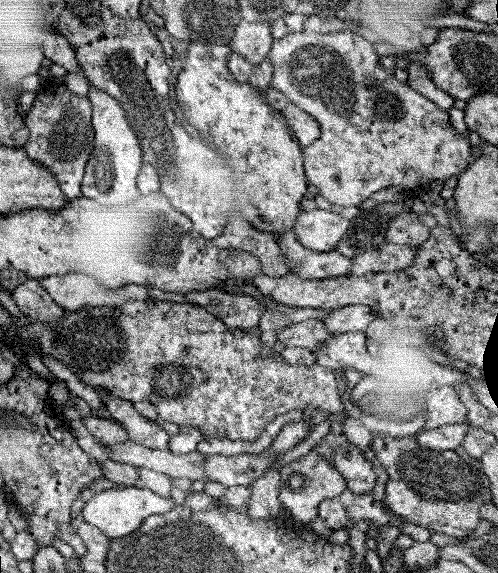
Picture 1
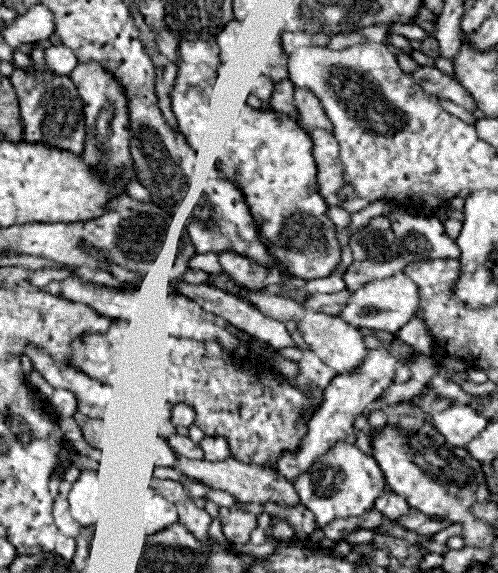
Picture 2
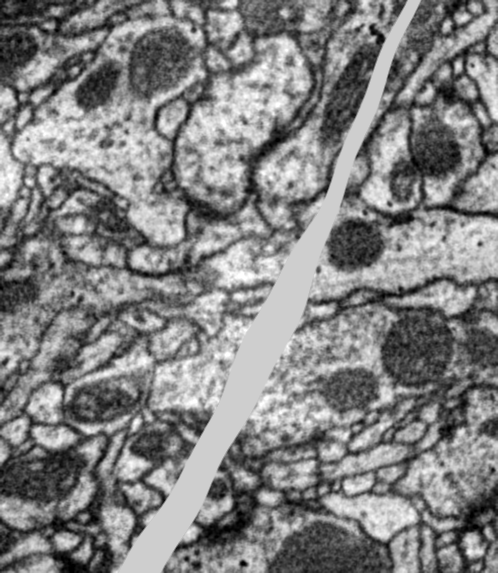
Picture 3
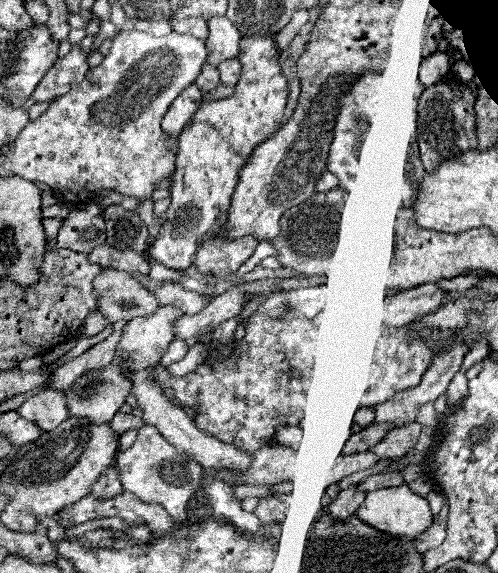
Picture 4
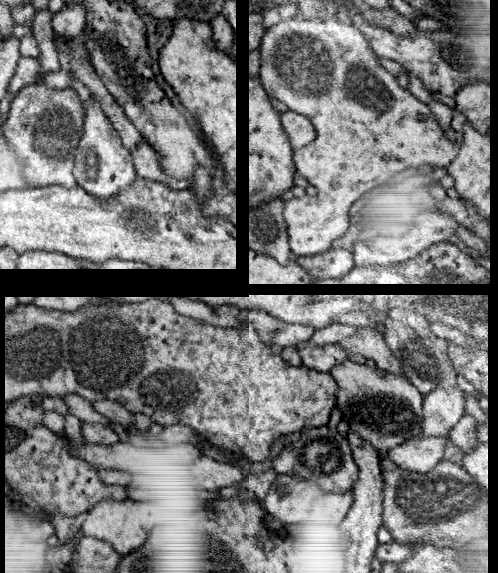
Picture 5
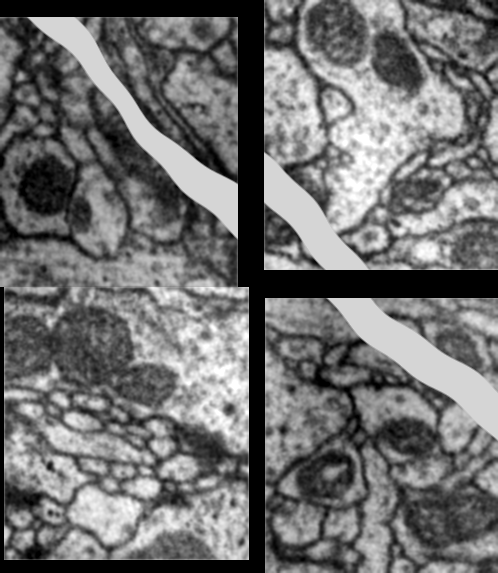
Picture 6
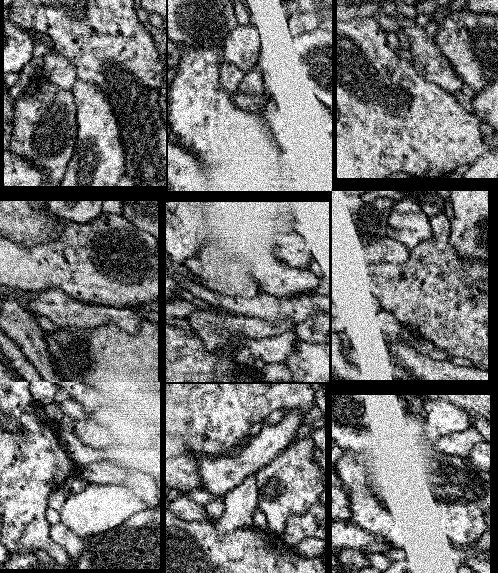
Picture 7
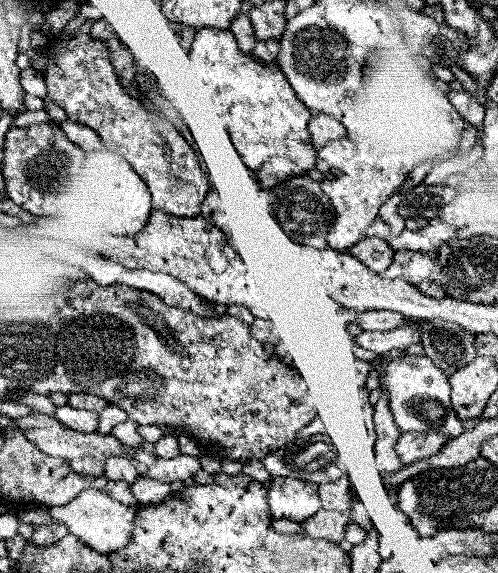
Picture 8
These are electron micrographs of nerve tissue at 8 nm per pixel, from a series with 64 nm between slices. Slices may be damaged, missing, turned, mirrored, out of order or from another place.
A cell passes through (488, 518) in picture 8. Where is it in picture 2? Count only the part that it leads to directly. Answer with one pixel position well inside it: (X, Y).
(441, 480)

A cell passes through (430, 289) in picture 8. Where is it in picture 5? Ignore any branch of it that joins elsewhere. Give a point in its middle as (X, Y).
(425, 360)

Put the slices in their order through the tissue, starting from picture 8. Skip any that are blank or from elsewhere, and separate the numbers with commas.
8, 6, 5, 3, 1, 7, 4, 2

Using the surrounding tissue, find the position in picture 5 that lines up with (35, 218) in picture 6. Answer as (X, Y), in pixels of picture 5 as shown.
(44, 172)

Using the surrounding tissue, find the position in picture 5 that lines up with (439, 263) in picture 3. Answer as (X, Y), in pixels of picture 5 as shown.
(59, 237)

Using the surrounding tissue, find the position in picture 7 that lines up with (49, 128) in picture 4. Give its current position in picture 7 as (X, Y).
(449, 115)

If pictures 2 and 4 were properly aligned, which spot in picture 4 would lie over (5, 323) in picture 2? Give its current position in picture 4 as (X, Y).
(483, 335)

